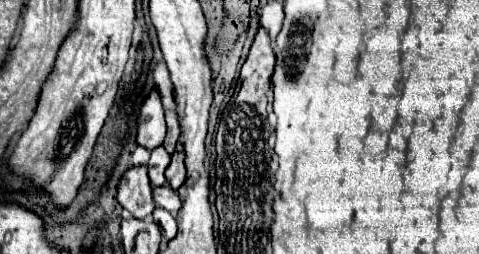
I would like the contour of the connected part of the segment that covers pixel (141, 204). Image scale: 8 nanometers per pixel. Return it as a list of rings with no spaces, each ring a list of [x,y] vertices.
[[[132,166],[122,174],[116,200],[134,218],[150,216],[156,204],[152,200],[152,186],[146,174],[146,166]]]

